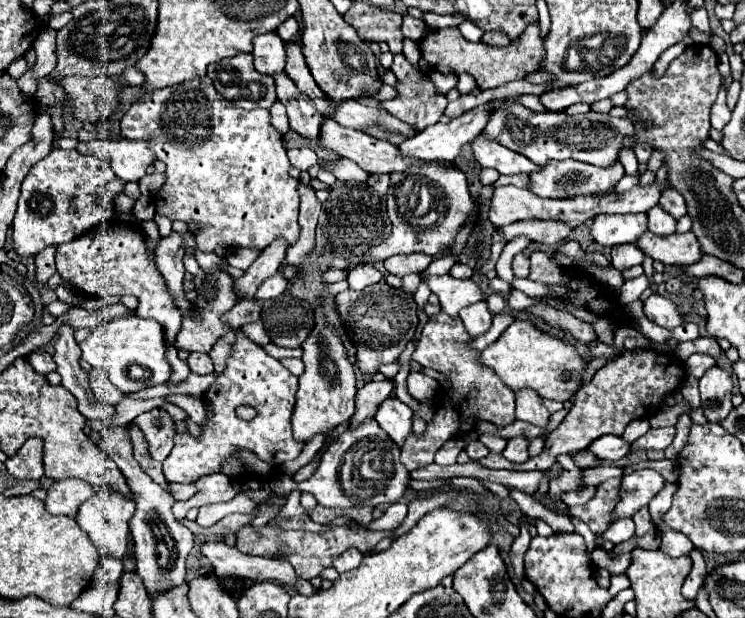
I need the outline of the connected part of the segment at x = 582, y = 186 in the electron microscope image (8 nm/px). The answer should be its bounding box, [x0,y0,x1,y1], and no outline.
[528,159,626,199]

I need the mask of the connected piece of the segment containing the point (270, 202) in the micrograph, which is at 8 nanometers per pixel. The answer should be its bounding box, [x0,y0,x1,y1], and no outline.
[120,77,300,253]

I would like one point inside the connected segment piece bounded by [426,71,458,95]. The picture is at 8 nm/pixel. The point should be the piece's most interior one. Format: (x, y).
(443, 83)

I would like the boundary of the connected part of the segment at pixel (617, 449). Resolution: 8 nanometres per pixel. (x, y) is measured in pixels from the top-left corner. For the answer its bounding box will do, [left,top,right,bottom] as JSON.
[588,435,630,461]

